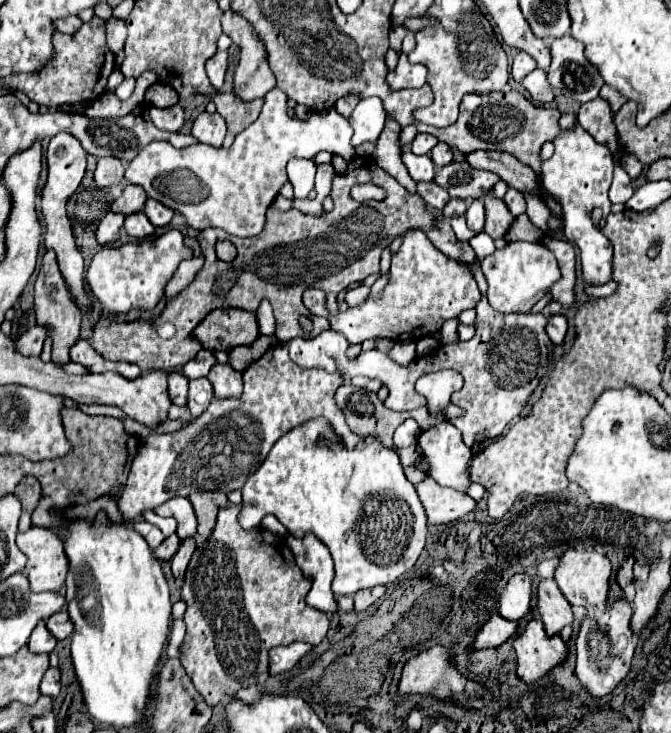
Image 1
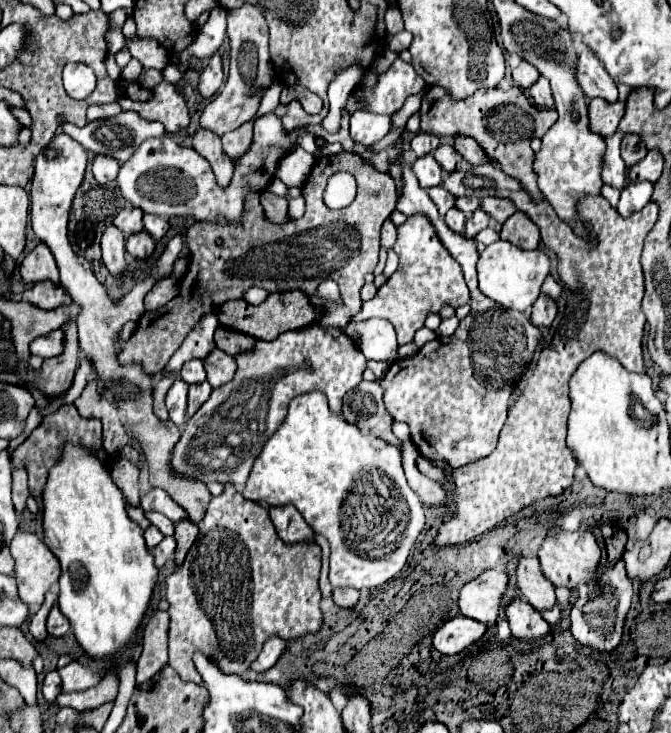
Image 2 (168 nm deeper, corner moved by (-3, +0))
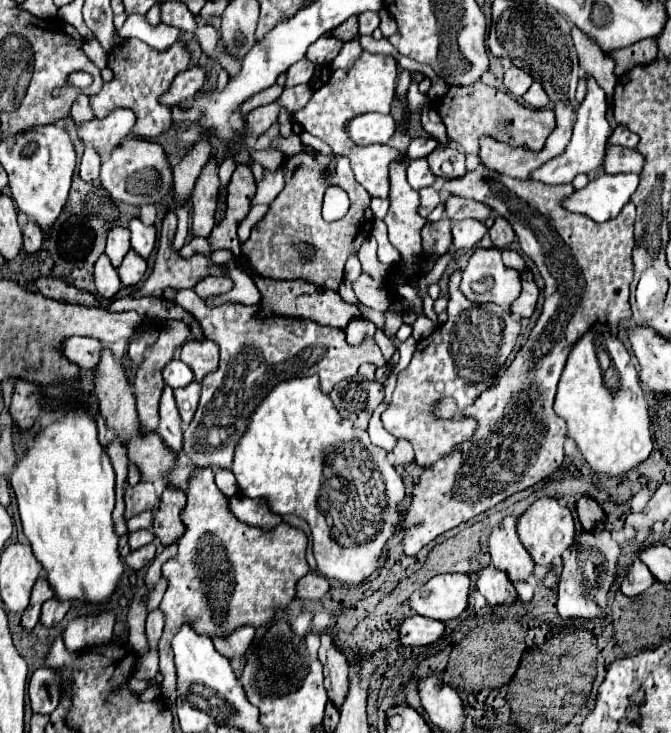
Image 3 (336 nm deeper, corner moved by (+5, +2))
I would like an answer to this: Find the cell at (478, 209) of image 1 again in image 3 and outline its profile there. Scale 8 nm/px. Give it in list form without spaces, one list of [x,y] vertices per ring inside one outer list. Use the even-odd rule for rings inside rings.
[[[473,218],[453,222],[453,228],[451,228],[455,248],[465,248],[465,250],[471,250],[485,234],[487,234],[485,224],[479,220],[473,220]]]

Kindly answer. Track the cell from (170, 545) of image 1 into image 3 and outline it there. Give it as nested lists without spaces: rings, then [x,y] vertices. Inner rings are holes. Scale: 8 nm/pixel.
[[[149,544],[149,546],[143,546],[139,550],[133,550],[125,556],[125,564],[133,570],[141,570],[145,566],[151,564],[151,560],[155,558],[155,544]]]

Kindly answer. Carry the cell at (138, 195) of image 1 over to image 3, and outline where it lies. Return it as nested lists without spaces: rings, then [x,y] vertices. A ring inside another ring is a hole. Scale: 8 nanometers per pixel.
[[[115,226],[111,232],[109,232],[109,238],[107,238],[107,248],[105,248],[105,254],[109,258],[109,262],[119,268],[125,254],[131,250],[131,244],[129,244],[129,230],[127,228],[121,228],[121,226]]]

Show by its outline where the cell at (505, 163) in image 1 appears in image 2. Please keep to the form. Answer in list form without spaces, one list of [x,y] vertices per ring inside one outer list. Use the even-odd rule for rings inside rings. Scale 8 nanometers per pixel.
[[[459,136],[455,138],[455,150],[473,166],[479,166],[479,164],[489,164],[489,156],[483,152],[483,148],[469,136]]]

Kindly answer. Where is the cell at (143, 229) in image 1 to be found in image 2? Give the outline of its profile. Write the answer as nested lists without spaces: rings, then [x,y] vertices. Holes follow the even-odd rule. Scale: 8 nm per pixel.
[[[133,232],[127,236],[127,252],[135,258],[147,258],[151,256],[153,248],[155,248],[155,240],[149,236],[149,232]]]

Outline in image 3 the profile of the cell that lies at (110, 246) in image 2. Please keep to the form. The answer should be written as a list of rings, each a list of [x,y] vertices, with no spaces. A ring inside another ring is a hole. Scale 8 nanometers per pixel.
[[[103,254],[95,264],[95,288],[97,288],[97,296],[111,300],[119,292],[121,282],[117,270],[113,270],[113,266],[109,266],[107,260],[109,258],[105,258]]]

